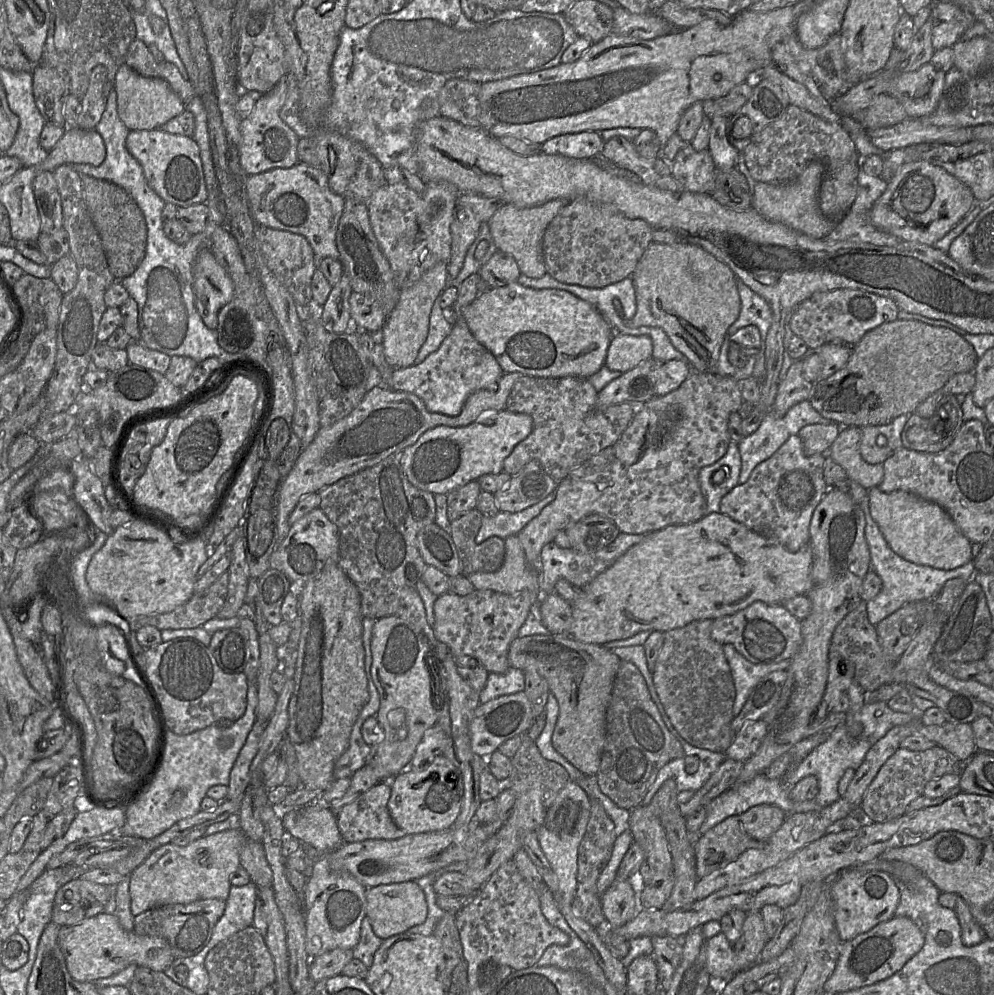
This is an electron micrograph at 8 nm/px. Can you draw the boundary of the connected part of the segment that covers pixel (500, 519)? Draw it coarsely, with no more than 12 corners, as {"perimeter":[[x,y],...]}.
{"perimeter":[[555,497],[519,512],[483,514],[475,541],[519,534]]}

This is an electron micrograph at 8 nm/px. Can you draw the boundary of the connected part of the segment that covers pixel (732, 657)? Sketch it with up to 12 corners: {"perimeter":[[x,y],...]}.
{"perimeter":[[729,643],[723,652],[735,687],[732,707],[740,713],[751,690],[789,661],[754,664]]}

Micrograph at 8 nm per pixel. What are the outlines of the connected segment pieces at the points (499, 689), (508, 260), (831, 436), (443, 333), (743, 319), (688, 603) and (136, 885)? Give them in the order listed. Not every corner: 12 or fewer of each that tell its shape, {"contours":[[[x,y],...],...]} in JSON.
{"contours":[[[524,672],[489,673],[479,692],[483,704],[524,689]],[[497,250],[479,269],[488,287],[517,282],[516,260]],[[809,424],[799,435],[806,456],[827,454],[842,427]],[[437,302],[430,314],[428,335],[413,365],[440,347],[456,315]],[[740,280],[740,314],[728,328],[731,336],[746,326],[760,331],[762,350],[773,321],[762,296]],[[720,512],[649,533],[580,588],[569,635],[642,631],[811,588]],[[241,829],[166,844],[130,875],[131,912],[217,898]]]}

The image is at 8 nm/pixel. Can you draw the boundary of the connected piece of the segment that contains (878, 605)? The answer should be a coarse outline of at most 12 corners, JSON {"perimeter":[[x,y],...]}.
{"perimeter":[[859,506],[870,566],[881,591],[866,605],[872,625],[908,602],[930,600],[948,580],[970,581],[973,561],[950,570],[906,561]]}

